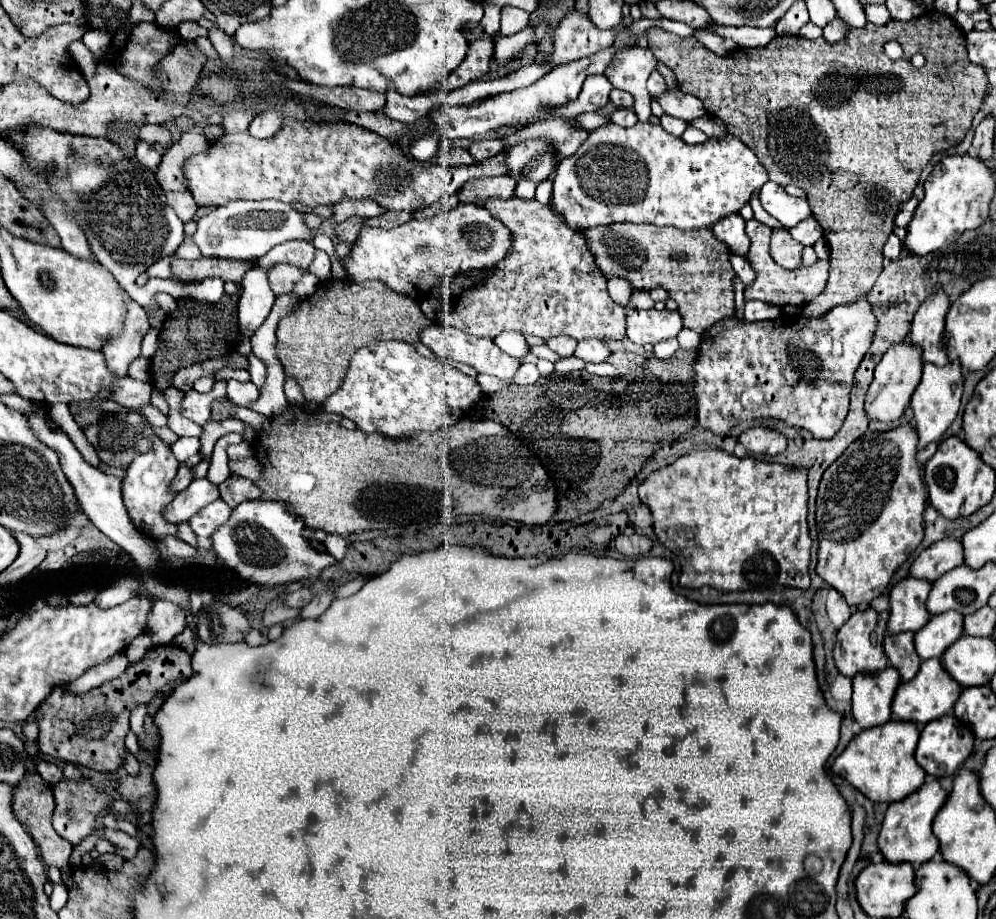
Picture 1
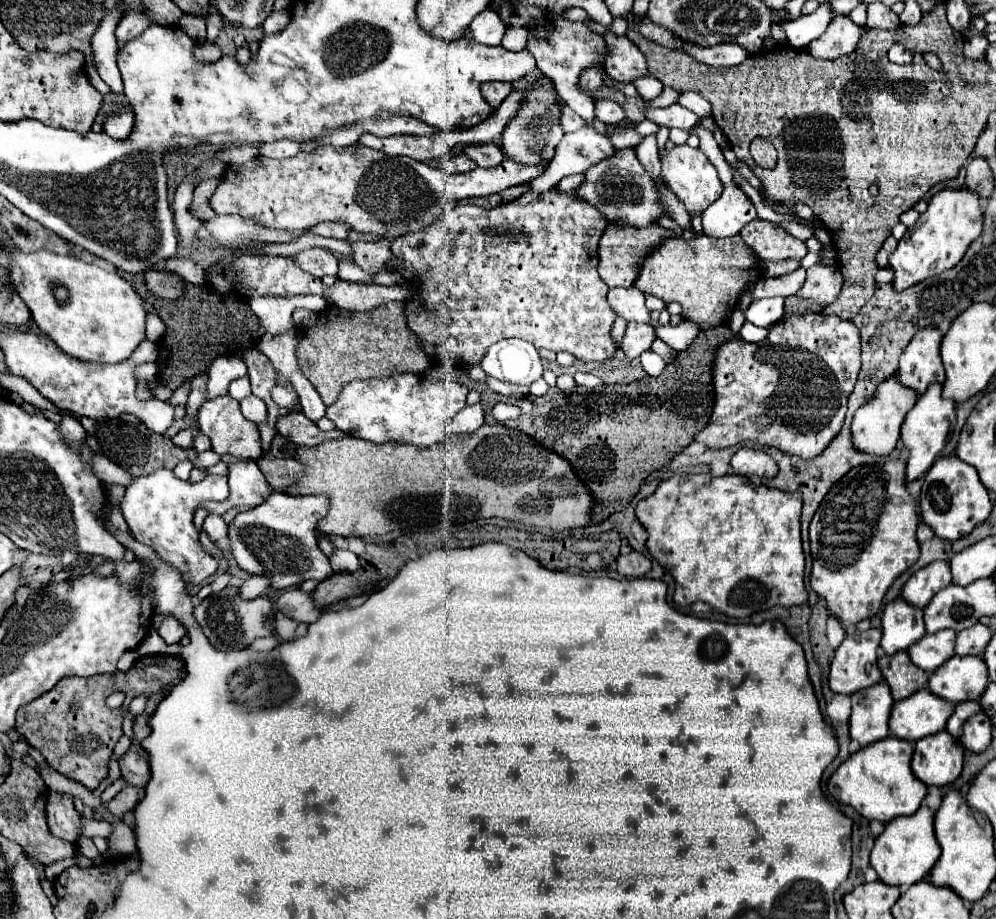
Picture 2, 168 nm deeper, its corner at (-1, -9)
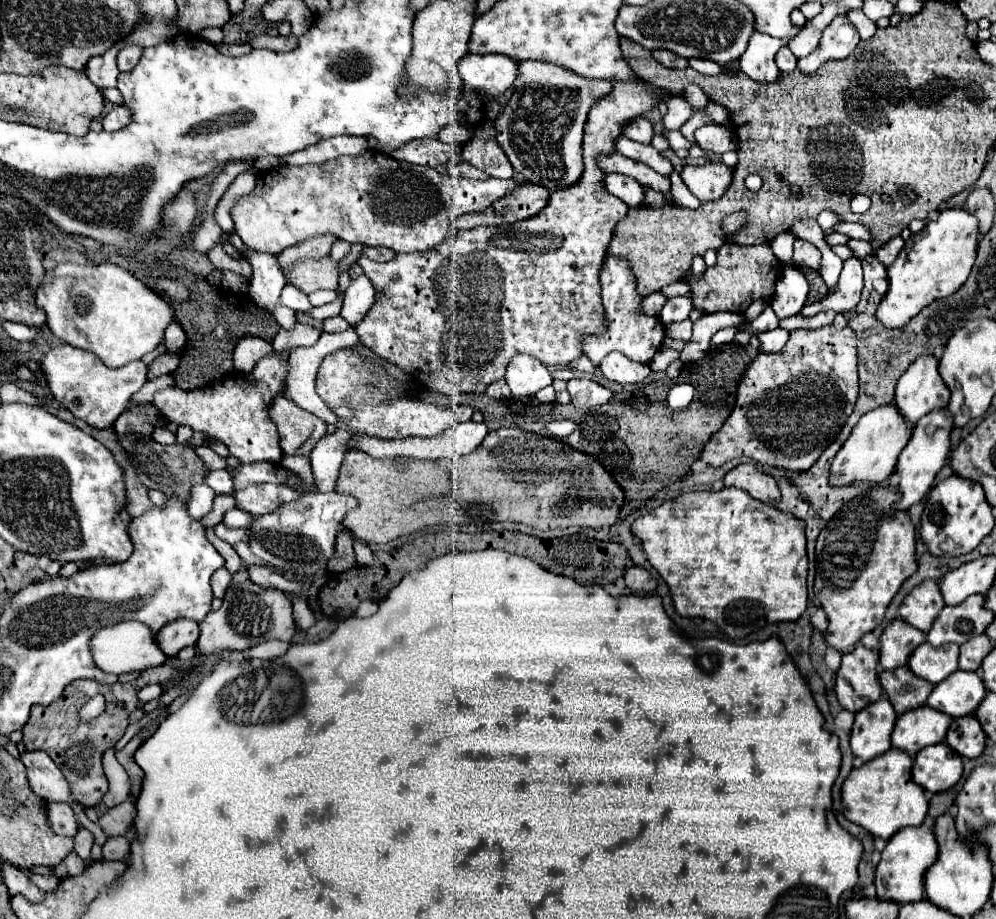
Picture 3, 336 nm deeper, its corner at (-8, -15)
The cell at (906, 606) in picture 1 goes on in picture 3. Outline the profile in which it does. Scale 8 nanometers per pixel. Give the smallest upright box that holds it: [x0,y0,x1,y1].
[880,618,926,670]

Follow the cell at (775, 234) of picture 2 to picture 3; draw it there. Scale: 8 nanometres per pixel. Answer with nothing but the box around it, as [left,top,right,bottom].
[786,240,820,268]

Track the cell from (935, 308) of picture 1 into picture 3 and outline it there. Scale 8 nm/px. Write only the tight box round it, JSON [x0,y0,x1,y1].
[896,356,950,424]

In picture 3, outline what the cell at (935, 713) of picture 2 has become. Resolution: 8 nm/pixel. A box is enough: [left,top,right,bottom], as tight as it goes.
[892,704,952,756]

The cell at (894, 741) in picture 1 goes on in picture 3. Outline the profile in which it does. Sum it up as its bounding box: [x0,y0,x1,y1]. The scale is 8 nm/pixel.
[842,748,928,840]

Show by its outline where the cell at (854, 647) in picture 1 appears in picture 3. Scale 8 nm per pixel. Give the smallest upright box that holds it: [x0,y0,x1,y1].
[836,644,882,712]

